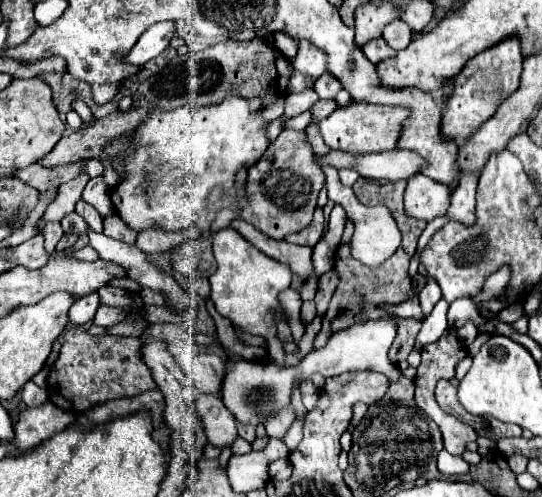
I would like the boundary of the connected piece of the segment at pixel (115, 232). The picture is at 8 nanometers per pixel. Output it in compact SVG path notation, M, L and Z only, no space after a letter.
M117 213L103 219L103 233L123 243L135 243L135 237L137 237L137 233L127 223L121 223L121 217Z

